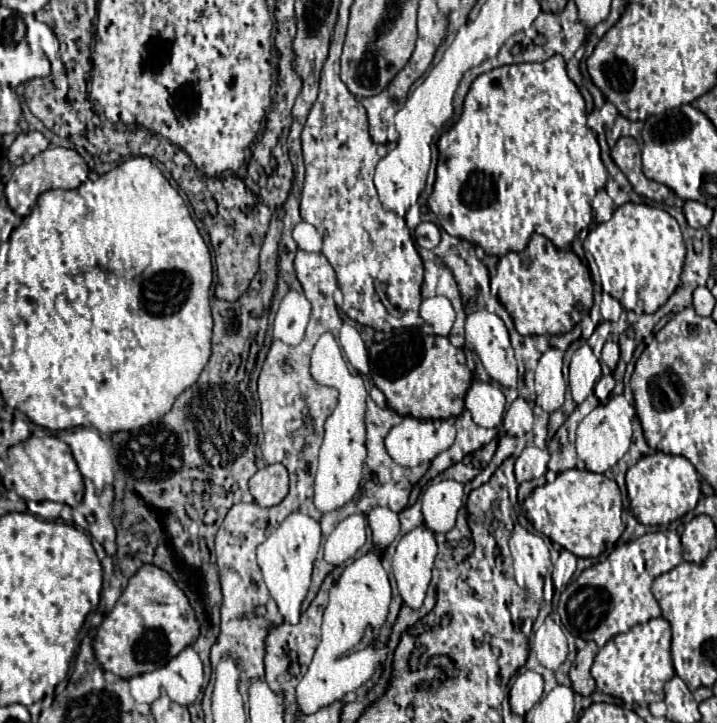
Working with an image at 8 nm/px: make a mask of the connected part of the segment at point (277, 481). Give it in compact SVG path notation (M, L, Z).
M282 464L258 470L250 478L250 494L258 506L276 506L288 494L288 472Z

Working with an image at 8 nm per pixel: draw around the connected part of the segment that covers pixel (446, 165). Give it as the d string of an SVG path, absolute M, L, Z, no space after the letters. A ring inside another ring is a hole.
M554 54L546 62L510 64L510 66L500 66L500 68L494 68L494 70L486 72L486 74L480 74L472 82L472 86L470 86L470 90L468 90L468 94L464 98L464 106L462 106L462 114L460 114L458 122L438 138L438 168L436 170L438 170L438 174L436 174L434 190L432 190L430 198L428 198L430 210L440 218L442 228L450 236L458 236L462 240L468 240L468 242L480 246L490 256L504 256L508 252L522 252L534 232L538 232L542 236L548 236L548 240L552 240L554 246L560 248L560 250L570 248L576 234L588 228L591 224L593 218L592 206L590 206L592 198L606 184L606 168L604 168L604 164L600 160L598 140L596 140L594 132L586 126L584 98L582 98L580 90L576 88L576 84L568 78L566 64L564 64L560 54Z

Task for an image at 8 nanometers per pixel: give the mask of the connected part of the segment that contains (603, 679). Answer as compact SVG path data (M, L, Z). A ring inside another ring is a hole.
M652 618L646 624L634 626L626 634L614 636L602 646L592 664L592 676L598 690L616 696L626 704L648 706L664 698L664 684L674 676L670 656L670 624L664 618Z

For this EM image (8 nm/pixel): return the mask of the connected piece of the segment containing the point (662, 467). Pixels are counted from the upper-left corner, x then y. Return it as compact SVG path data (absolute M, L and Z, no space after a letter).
M654 452L642 456L634 466L628 468L626 488L634 518L640 524L662 526L682 518L686 512L696 508L696 502L700 498L700 476L684 456Z

